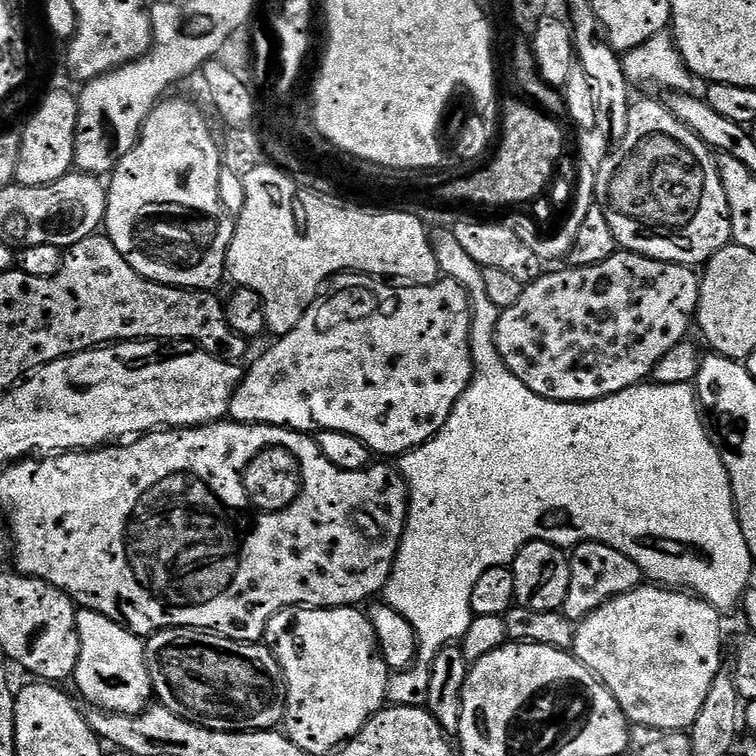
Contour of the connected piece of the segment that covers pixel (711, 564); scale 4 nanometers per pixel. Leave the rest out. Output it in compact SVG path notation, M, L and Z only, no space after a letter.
M432 228L432 249L434 258L438 258L440 271L447 279L456 280L466 290L472 307L472 381L468 389L458 398L450 418L446 418L446 426L438 430L422 446L412 448L405 452L398 460L398 471L408 487L408 520L404 524L404 537L400 539L400 549L396 555L396 561L392 567L392 573L388 579L388 585L384 587L383 599L410 626L414 626L416 635L416 662L411 668L397 671L388 677L388 700L393 705L401 708L423 708L428 702L428 687L430 686L430 665L440 651L446 647L455 645L466 634L466 630L472 621L472 607L470 606L470 594L474 594L474 582L486 574L491 568L502 568L511 565L512 559L522 550L524 544L535 540L556 544L559 548L568 550L577 544L584 544L587 540L596 540L600 544L610 546L626 558L630 558L641 570L649 581L660 586L667 586L677 590L687 590L700 599L714 606L716 611L727 614L741 607L744 593L748 591L752 580L752 564L754 557L750 554L750 546L746 546L746 538L742 538L742 526L736 517L736 503L732 497L732 483L728 477L726 466L718 454L718 450L708 437L708 429L704 426L700 405L692 384L682 386L666 386L655 382L635 384L618 394L610 394L601 400L586 402L585 404L559 404L553 400L542 398L534 394L534 390L526 390L525 384L514 378L502 362L502 354L498 354L496 345L496 327L500 321L501 309L490 302L486 294L486 282L484 281L484 269L458 242L458 234L451 228Z

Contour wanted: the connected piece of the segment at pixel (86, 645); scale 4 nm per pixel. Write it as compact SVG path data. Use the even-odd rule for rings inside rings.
M77 611L76 625L80 635L80 657L74 685L89 700L87 703L104 712L127 716L136 716L149 707L154 693L144 657L145 641L123 624L116 624L97 612Z

